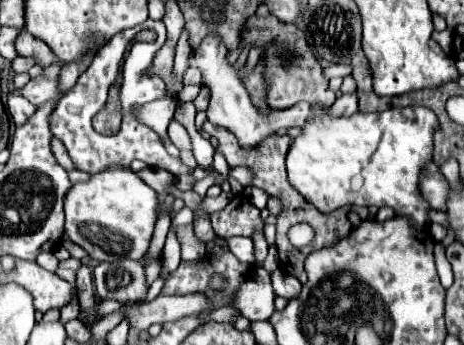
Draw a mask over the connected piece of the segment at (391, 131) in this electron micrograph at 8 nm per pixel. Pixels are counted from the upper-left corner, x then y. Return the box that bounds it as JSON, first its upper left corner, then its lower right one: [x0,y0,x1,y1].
[287,103,437,229]

